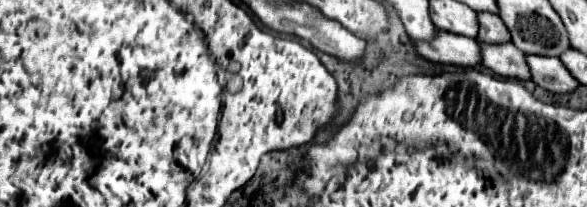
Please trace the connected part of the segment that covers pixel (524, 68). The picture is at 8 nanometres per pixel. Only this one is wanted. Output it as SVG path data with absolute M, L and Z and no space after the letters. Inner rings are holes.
M481 44L483 64L503 78L531 80L531 68L525 54L515 44Z

